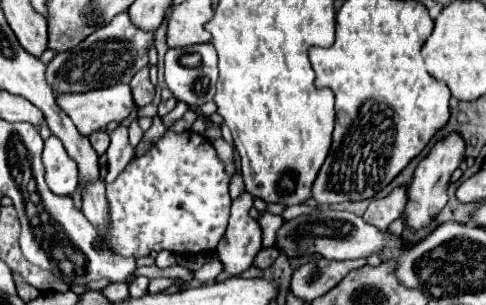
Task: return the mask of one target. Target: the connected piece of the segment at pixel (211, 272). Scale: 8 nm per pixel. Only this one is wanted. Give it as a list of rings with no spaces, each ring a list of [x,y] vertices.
[[[212,258],[212,260],[208,260],[200,270],[194,272],[194,278],[200,280],[202,284],[206,284],[206,282],[214,282],[220,272],[222,272],[222,264]]]

